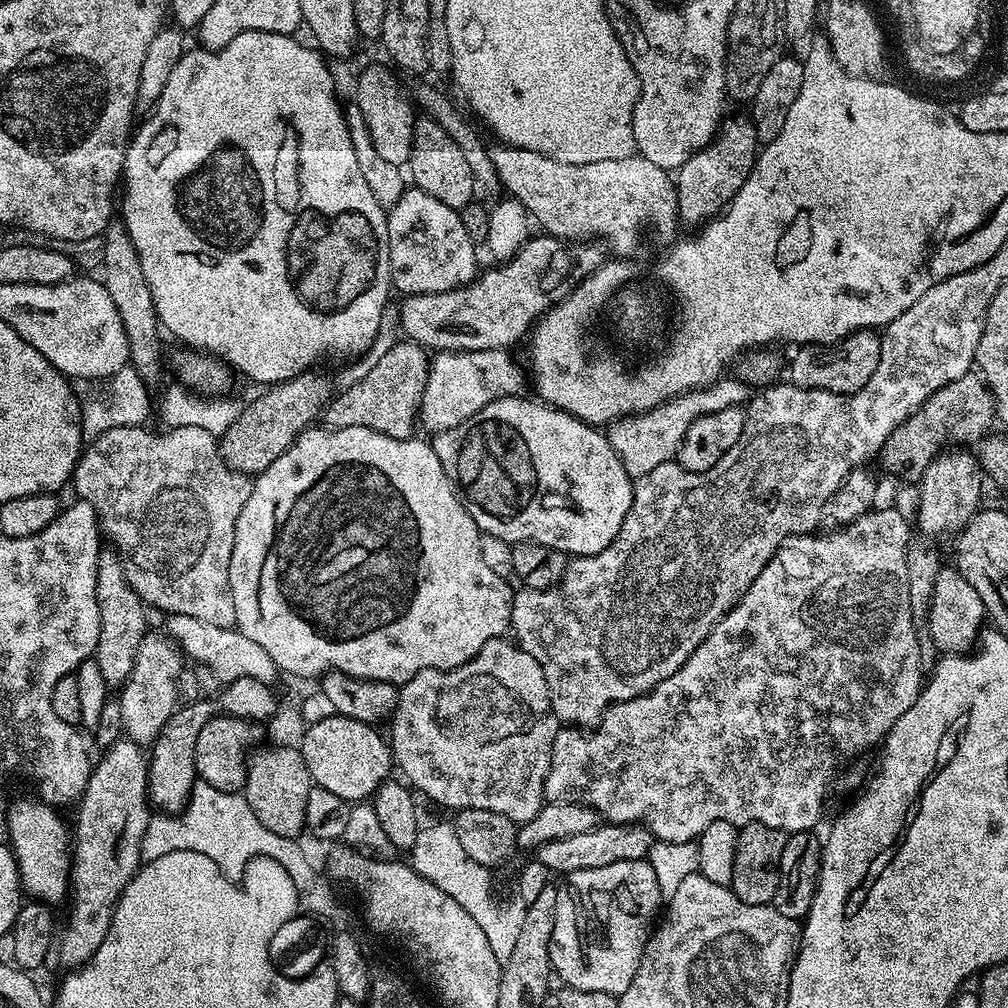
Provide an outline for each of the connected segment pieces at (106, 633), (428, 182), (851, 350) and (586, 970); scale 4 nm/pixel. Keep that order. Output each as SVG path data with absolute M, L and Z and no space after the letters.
M114 550L101 551L96 571L96 597L98 598L98 614L100 615L100 633L94 659L98 662L98 670L102 670L102 678L106 678L109 686L123 686L128 681L130 670L134 670L134 660L138 658L138 646L149 631L146 605L140 595L130 586L124 573L124 563Z
M421 115L416 121L412 157L408 160L407 167L410 169L411 183L415 187L430 194L430 198L438 198L438 202L446 202L446 206L451 208L464 210L471 202L472 195L478 192L476 180L472 176L465 155L458 150L454 139L442 130L442 126L428 115Z
M861 328L859 332L851 332L849 336L844 336L837 340L835 344L805 344L795 349L792 356L792 365L787 365L787 379L794 386L805 388L806 390L830 390L834 394L849 396L874 375L874 370L878 370L878 358L880 357L880 337L879 331L870 328Z
M645 859L618 861L613 865L599 866L598 869L578 870L565 875L562 881L564 885L561 883L558 888L552 940L548 944L555 975L560 975L564 979L563 983L569 988L602 990L618 998L624 993L626 986L634 982L634 974L638 974L644 948L648 945L648 937L661 911L662 897L658 878L654 878L654 870Z

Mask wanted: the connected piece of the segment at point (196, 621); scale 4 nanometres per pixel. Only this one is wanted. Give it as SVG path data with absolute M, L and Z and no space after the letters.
M190 614L169 615L167 635L176 641L176 647L189 661L194 660L197 665L209 667L224 684L232 684L240 678L254 678L263 684L277 683L278 669L274 658L253 642L246 638L236 628L214 626L210 622L202 622L202 618L190 618Z

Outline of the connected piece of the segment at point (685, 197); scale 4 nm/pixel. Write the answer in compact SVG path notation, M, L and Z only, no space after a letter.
M747 115L732 116L720 125L715 138L702 150L698 150L682 166L675 169L676 214L681 225L689 224L696 230L715 220L728 203L742 190L746 178L752 173L758 155L758 141L751 119Z

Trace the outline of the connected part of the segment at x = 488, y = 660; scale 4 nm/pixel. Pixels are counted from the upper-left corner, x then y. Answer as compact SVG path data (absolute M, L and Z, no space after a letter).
M508 638L491 640L486 642L486 646L482 646L478 655L470 658L470 662L466 662L457 668L427 668L422 670L418 674L414 674L414 678L410 678L404 684L399 685L398 691L400 697L396 703L396 713L390 717L392 759L398 772L401 772L399 775L421 797L424 795L426 799L433 800L434 803L441 804L444 808L452 808L451 810L462 808L494 810L494 814L502 814L505 818L510 818L510 822L514 822L517 826L530 822L540 813L541 808L546 803L544 779L552 761L552 747L558 731L558 721L552 713L552 703L546 686L546 674L542 674L542 666L538 666L538 662L534 658L530 658L530 654L526 654L526 650L522 650Z

